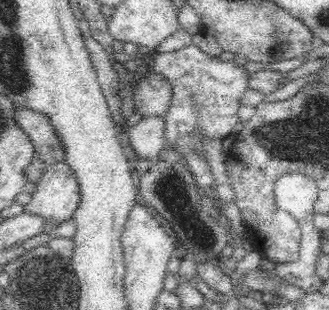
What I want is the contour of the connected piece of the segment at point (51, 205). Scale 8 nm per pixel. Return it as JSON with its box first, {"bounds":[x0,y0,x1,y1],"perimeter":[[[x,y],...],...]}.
{"bounds":[20,163,81,238],"perimeter":[[[55,163],[46,166],[35,184],[36,190],[31,191],[30,203],[20,207],[20,210],[43,218],[45,227],[42,233],[53,238],[59,225],[74,219],[81,203],[79,182],[69,165]]]}

